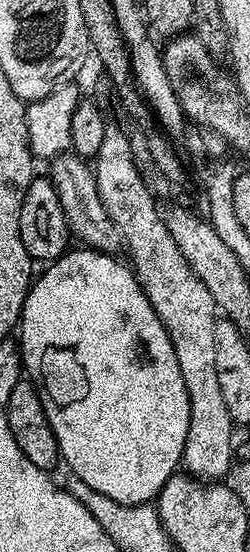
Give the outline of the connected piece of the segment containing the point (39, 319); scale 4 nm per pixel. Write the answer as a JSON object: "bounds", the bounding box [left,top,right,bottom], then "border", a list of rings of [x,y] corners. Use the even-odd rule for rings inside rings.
{"bounds":[18,246,190,504],"border":[[[87,246],[69,250],[63,256],[51,261],[44,273],[35,277],[34,283],[28,289],[28,297],[24,309],[20,312],[18,325],[18,347],[20,363],[27,379],[38,390],[38,398],[42,408],[46,410],[46,418],[56,435],[61,461],[72,471],[71,475],[77,480],[86,482],[94,490],[114,498],[114,502],[123,504],[146,504],[155,501],[160,495],[162,486],[181,467],[186,434],[190,430],[190,400],[186,394],[186,382],[182,382],[182,370],[178,370],[178,358],[174,354],[174,346],[146,294],[136,281],[136,274],[127,263],[119,264],[115,255],[98,252]]]}

